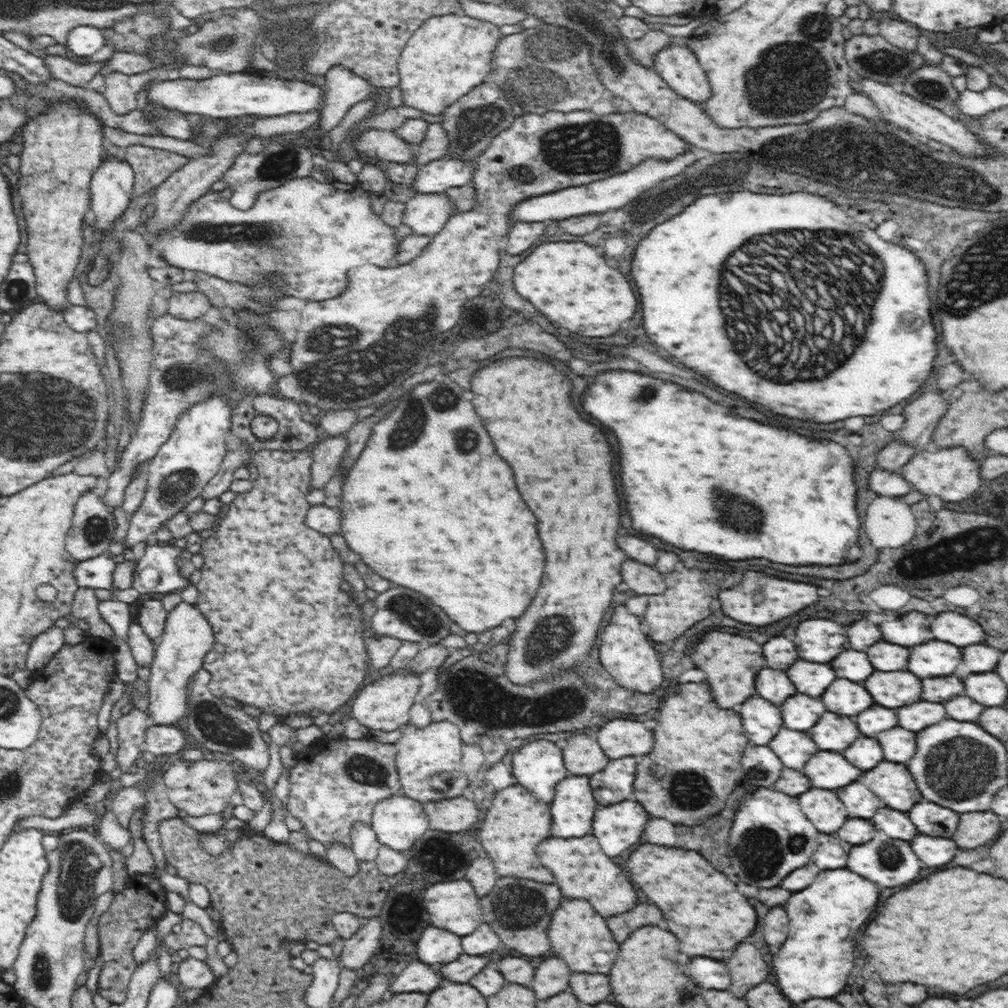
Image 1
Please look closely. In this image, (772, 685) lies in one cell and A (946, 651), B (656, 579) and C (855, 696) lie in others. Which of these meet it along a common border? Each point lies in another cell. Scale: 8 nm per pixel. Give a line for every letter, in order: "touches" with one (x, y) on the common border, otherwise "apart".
A: apart
B: apart
C: apart

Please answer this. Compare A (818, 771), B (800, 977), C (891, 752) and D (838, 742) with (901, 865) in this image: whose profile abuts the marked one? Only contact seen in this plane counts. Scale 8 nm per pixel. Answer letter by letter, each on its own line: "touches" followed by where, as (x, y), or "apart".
A: apart
B: touches (863, 876)
C: apart
D: apart

